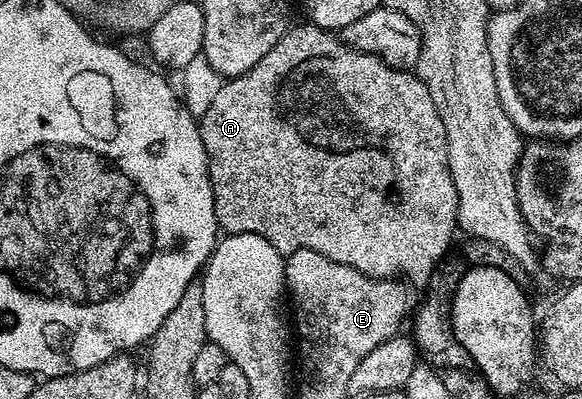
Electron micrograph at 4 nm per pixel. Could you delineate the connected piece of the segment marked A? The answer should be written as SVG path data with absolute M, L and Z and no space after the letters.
M315 25L307 26L293 26L285 31L278 45L274 45L274 49L270 49L270 53L266 53L266 57L262 57L254 69L239 75L237 79L227 80L218 90L210 109L198 119L202 145L208 158L208 180L212 186L214 213L219 230L228 235L262 237L282 257L293 255L295 251L322 253L330 261L358 269L373 279L392 279L399 276L396 275L399 271L404 271L403 278L409 284L412 282L420 289L427 288L428 279L441 260L449 254L452 234L458 231L458 197L448 168L446 129L434 105L434 97L430 97L430 89L426 89L419 75L411 70L392 68L377 55L353 50L331 30Z

